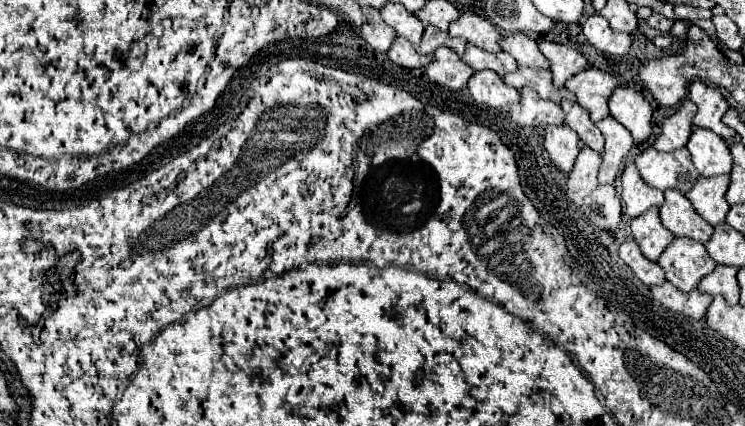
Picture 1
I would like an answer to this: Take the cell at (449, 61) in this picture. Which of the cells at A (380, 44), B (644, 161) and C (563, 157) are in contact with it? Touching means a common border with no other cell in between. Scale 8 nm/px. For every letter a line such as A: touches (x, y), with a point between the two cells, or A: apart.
A: apart
B: apart
C: apart

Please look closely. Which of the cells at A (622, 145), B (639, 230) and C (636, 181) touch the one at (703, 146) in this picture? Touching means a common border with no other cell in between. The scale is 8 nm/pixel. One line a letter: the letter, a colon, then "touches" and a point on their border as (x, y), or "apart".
A: apart
B: apart
C: apart

